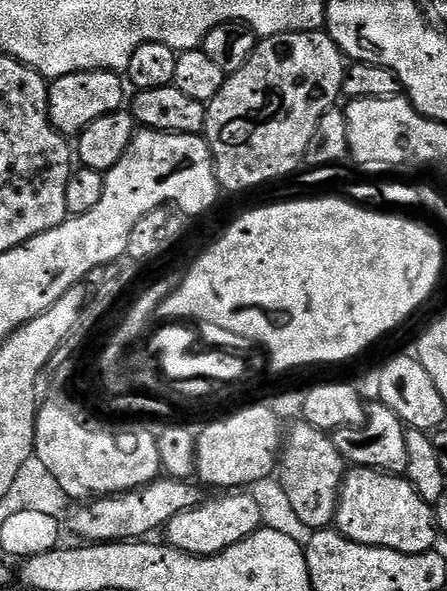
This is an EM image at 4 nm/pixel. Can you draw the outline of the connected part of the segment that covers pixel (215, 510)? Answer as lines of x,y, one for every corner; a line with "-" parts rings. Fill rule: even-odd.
238,490
233,494
218,494
215,500
214,497
207,498
200,506
176,514
176,518
169,520
165,526
165,543
190,556
215,556
228,546
236,546
264,524
257,498
248,493
246,490

